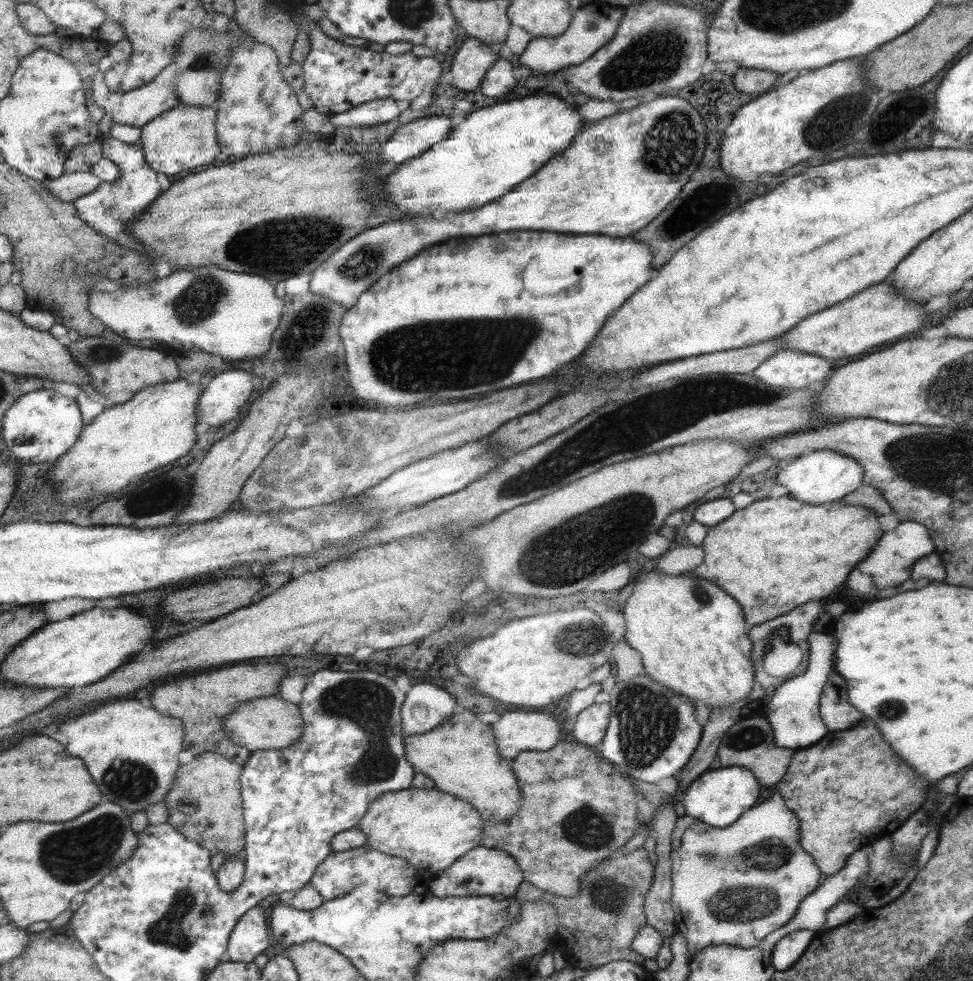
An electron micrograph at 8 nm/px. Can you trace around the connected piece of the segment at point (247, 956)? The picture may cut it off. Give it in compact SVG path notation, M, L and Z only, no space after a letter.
M258 905L248 910L238 920L230 934L226 952L231 962L251 962L257 954L268 948L267 924L263 918L263 909Z

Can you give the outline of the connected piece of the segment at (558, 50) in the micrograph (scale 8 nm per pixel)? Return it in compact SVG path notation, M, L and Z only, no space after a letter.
M623 7L609 8L608 16L577 8L574 17L570 20L570 25L559 36L532 37L526 49L514 59L514 62L536 71L541 70L541 72L561 71L565 67L581 64L581 61L586 61L614 38L624 14L626 9Z

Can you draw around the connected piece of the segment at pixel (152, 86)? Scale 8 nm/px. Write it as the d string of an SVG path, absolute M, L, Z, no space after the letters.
M192 28L182 35L180 48L178 52L175 52L171 64L168 64L153 81L149 81L147 85L138 86L127 94L119 94L107 86L106 72L117 63L125 63L127 57L131 55L131 41L122 38L113 44L109 55L100 63L100 69L93 77L95 103L113 116L113 122L137 126L137 128L146 125L162 112L177 105L211 106L221 88L220 74L229 60L230 46L238 41L237 37L232 32L219 34L214 30Z

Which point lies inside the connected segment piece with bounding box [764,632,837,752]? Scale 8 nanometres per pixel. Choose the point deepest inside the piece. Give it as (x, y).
(793, 711)

